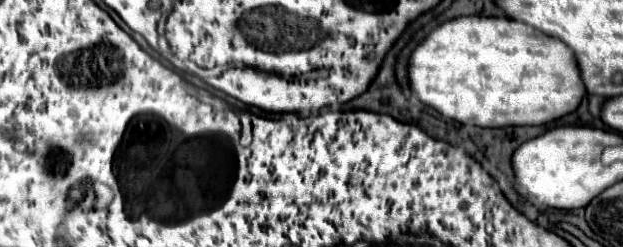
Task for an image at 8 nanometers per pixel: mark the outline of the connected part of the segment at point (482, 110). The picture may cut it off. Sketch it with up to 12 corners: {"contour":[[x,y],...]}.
{"contour":[[457,17],[409,55],[415,101],[477,127],[541,125],[585,95],[571,49]]}

